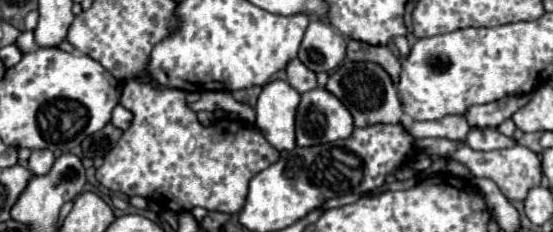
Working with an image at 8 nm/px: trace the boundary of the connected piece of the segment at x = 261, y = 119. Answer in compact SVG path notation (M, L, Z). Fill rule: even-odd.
M270 81L256 103L256 125L266 141L278 151L294 149L294 115L300 103L300 93L288 85L288 81Z

